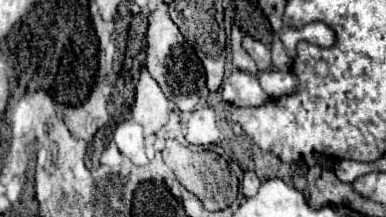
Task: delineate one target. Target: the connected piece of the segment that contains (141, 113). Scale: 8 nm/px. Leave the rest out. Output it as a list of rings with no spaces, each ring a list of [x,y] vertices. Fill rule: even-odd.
[[[143,68],[135,90],[135,102],[131,108],[133,120],[141,124],[145,132],[155,134],[161,126],[165,126],[169,112],[171,112],[169,100],[161,92],[159,84],[151,78],[151,74]]]

